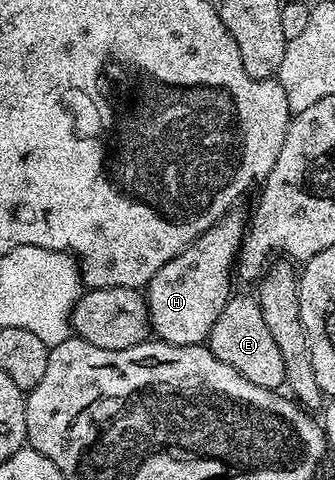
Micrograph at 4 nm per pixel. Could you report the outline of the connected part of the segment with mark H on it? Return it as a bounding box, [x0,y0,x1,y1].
[144,210,247,346]

